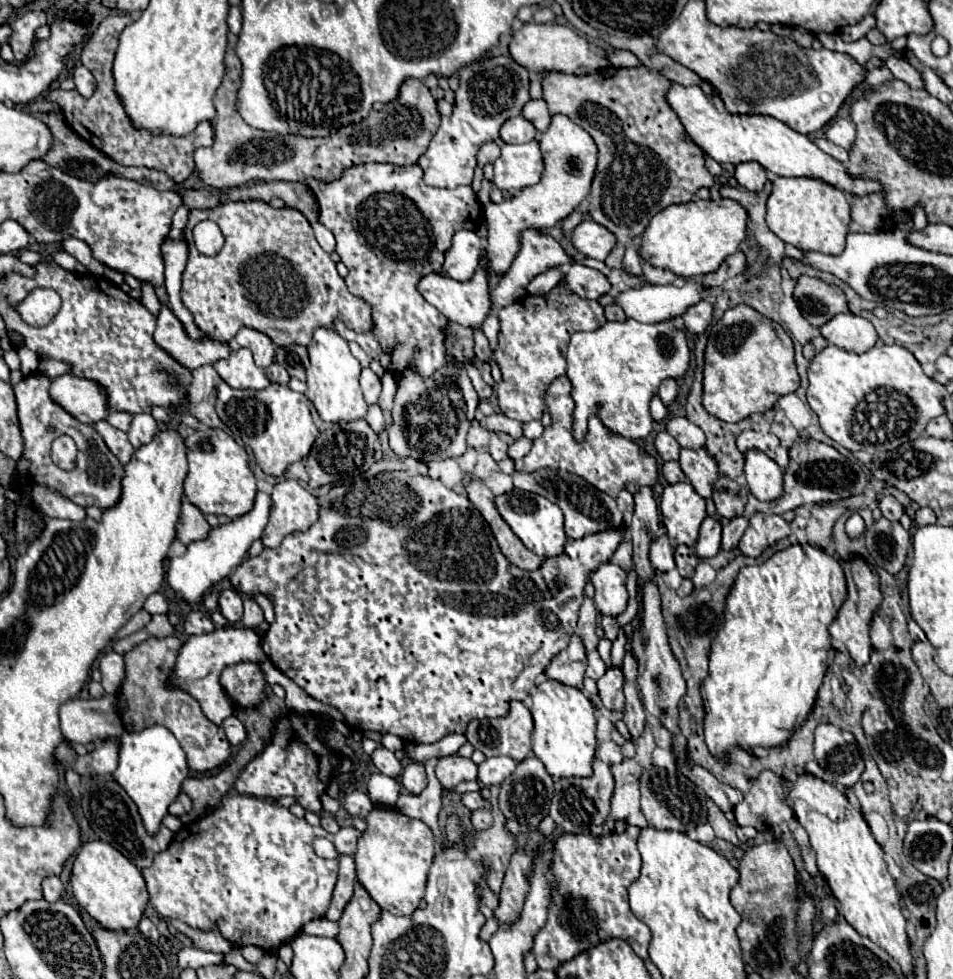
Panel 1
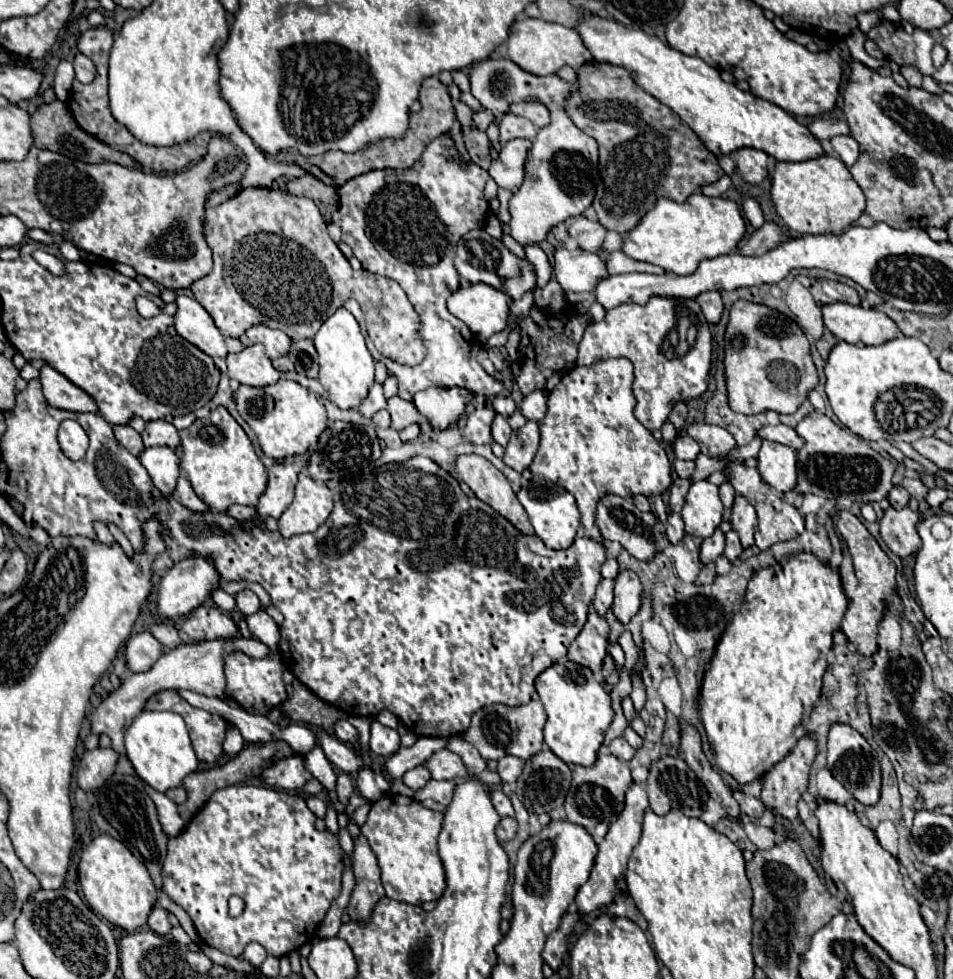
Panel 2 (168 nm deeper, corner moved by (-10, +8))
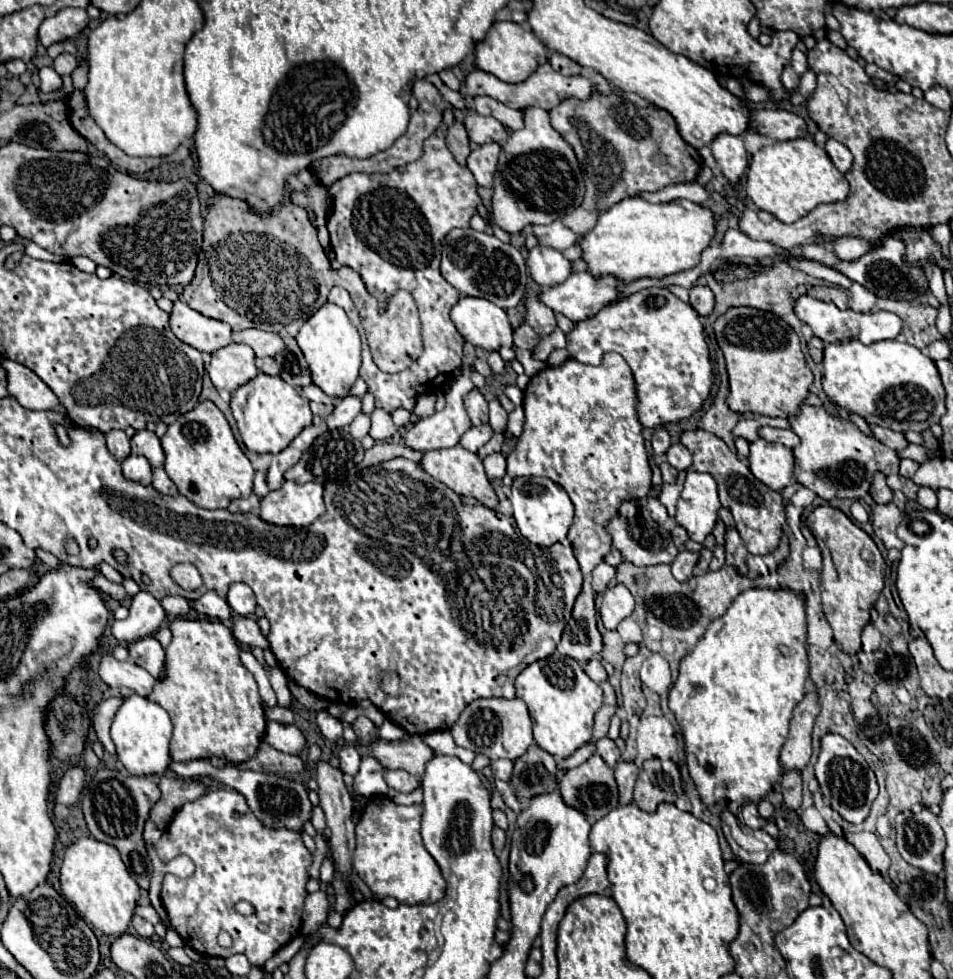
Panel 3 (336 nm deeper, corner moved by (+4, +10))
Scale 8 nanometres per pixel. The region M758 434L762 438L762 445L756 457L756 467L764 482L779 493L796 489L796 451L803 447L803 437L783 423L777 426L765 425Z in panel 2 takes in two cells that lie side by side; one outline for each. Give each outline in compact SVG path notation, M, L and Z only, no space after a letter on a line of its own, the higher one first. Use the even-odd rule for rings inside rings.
M780 423L777 426L765 425L758 431L762 440L771 440L771 442L777 442L784 444L784 446L791 447L795 451L799 451L803 447L804 439L797 434L797 431Z
M762 440L757 459L764 482L779 493L790 492L797 485L797 453L793 448L771 440Z

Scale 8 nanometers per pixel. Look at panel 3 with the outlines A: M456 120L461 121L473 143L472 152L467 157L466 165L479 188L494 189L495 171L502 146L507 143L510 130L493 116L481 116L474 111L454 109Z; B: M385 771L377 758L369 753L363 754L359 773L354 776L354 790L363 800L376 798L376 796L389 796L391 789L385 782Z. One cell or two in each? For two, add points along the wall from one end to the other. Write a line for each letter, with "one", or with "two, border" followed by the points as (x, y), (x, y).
A: two, border (475, 146), (495, 141), (501, 147)
B: one

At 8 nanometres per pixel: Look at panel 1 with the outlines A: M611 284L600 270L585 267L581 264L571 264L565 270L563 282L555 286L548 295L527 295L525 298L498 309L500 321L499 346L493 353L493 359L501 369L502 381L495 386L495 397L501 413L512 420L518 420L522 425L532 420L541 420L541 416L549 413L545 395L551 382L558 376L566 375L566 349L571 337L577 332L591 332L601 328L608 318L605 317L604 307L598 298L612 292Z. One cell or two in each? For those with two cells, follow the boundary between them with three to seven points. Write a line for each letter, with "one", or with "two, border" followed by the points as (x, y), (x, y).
A: two, border (562, 282), (575, 294), (597, 300)

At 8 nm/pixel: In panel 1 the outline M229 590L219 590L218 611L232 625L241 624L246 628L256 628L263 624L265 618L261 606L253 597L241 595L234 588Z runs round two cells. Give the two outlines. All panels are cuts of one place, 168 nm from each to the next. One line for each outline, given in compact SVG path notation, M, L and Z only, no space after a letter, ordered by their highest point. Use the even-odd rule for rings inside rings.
M227 587L229 590L219 590L218 611L232 625L241 624L244 615L242 595L235 591L234 588Z
M242 595L242 603L244 615L242 616L241 625L246 626L246 628L259 629L259 626L261 626L265 620L261 606L253 597L247 595Z

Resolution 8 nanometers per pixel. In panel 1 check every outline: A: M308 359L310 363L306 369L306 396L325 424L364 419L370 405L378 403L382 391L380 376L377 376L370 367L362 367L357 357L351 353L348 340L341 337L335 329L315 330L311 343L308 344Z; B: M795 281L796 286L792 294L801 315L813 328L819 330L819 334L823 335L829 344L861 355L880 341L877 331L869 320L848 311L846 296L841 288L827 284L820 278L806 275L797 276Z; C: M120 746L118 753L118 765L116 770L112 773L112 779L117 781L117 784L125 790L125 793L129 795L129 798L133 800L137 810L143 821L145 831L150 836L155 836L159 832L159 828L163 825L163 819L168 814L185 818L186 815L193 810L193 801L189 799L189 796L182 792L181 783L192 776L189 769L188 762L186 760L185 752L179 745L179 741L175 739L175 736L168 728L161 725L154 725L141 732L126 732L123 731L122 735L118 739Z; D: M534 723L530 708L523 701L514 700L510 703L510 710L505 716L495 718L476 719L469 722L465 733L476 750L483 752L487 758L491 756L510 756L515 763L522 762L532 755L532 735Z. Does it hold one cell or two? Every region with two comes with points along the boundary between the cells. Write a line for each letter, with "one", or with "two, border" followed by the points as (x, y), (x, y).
A: two, border (362, 367), (359, 374), (359, 384), (363, 397), (369, 405)
B: two, border (847, 311), (837, 313), (818, 329)
C: two, border (181, 790), (168, 806), (169, 813)
D: one

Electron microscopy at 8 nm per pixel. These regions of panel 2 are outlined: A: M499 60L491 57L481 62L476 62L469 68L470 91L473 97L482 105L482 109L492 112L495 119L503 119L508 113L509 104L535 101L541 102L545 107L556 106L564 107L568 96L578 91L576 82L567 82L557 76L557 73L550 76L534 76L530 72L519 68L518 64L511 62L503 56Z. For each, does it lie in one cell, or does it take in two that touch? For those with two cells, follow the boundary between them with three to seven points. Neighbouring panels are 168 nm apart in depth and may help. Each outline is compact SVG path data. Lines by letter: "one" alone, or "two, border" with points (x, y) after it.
A: one

